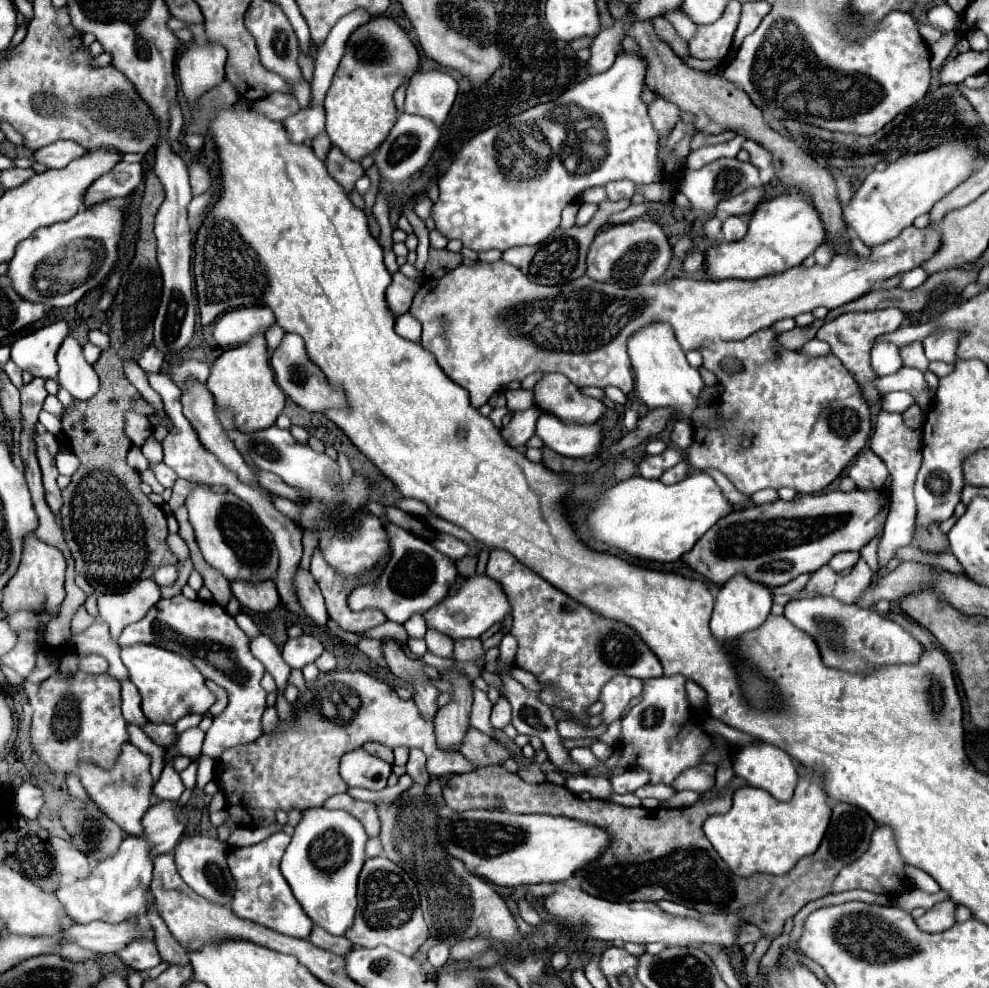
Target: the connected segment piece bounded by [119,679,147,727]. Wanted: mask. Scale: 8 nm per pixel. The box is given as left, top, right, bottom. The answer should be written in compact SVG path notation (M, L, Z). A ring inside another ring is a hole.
M123 679L119 683L121 683L121 699L123 699L123 717L127 723L135 723L141 727L143 723L147 723L141 711L141 695L129 679Z

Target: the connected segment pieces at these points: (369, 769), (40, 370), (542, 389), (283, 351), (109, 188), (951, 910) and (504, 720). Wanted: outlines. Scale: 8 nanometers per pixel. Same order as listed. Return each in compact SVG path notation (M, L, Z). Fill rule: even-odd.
M363 747L353 749L341 757L341 777L349 787L363 787L381 791L391 775L391 765L367 753Z
M55 321L45 325L11 345L11 361L21 369L29 371L33 377L55 379L59 365L55 361L61 341L71 335L67 321Z
M545 373L533 391L537 407L557 415L565 423L597 423L609 411L605 403L583 395L561 373Z
M285 333L281 345L273 351L271 357L271 367L275 371L275 379L279 383L279 387L283 389L283 393L287 397L291 397L297 405L305 407L307 411L325 411L329 407L345 407L345 395L341 389L333 389L327 381L327 377L323 375L323 371L313 365L313 361L309 361L307 353L305 353L305 345L303 339L299 335L293 333Z
M121 161L113 171L105 177L99 177L89 191L85 193L85 205L95 205L111 197L125 197L133 193L145 179L145 165L143 163L125 163Z
M951 899L943 901L943 903L937 903L933 909L925 911L925 915L917 919L917 925L919 925L919 929L923 929L927 933L945 931L945 929L949 929L957 923L955 909L957 909L957 903L951 901Z
M501 697L501 699L497 701L497 705L493 707L491 725L493 725L495 729L503 729L503 727L507 727L509 723L511 723L511 705L509 705L509 701L507 701L505 697Z

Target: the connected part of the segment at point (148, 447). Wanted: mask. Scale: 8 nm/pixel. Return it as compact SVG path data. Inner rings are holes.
M149 437L143 447L141 447L143 455L147 457L149 463L161 463L163 461L163 451L161 451L161 443L157 443L153 437Z

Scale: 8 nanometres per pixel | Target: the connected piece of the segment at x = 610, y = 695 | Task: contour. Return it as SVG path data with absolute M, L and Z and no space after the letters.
M625 675L613 677L603 687L603 691L599 695L599 701L603 703L601 723L609 725L615 719L619 719L623 709L629 705L629 701L639 697L641 691L643 691L643 681L641 679L633 679L633 677L625 677Z

